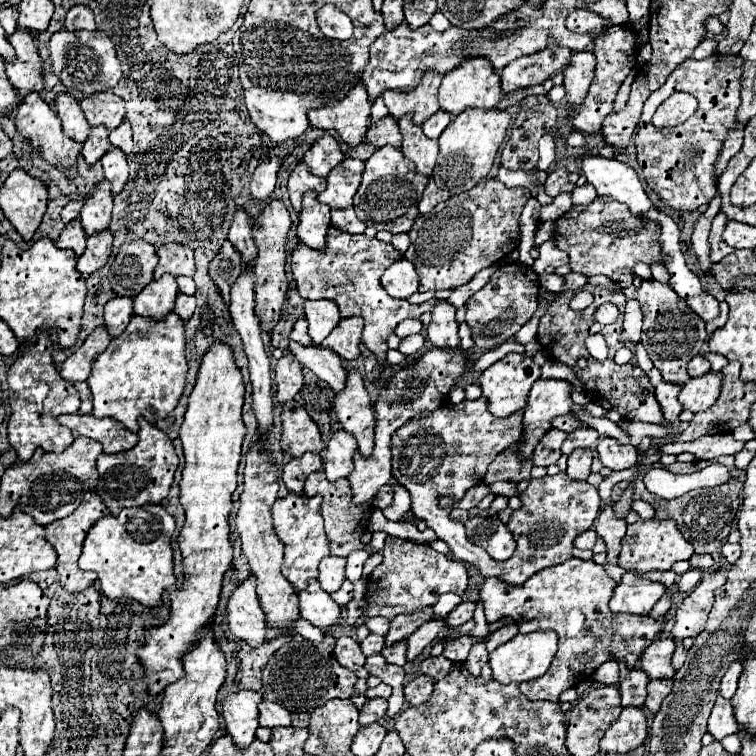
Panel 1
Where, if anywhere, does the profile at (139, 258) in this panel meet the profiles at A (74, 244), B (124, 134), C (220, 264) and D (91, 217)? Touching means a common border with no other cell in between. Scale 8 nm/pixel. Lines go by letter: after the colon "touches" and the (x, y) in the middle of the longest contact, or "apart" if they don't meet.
A: apart
B: apart
C: apart
D: apart

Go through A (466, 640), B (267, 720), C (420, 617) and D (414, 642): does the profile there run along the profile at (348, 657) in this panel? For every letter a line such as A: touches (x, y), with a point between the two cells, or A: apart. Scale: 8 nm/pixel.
A: apart
B: apart
C: apart
D: apart

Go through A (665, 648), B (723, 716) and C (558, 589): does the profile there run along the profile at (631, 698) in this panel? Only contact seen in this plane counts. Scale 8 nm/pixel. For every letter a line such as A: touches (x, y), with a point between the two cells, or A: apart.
A: touches (644, 671)
B: apart
C: touches (627, 666)

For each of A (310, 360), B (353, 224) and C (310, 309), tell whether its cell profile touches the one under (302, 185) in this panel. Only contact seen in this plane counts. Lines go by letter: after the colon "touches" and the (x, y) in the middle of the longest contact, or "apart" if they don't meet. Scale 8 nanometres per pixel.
A: apart
B: apart
C: apart

